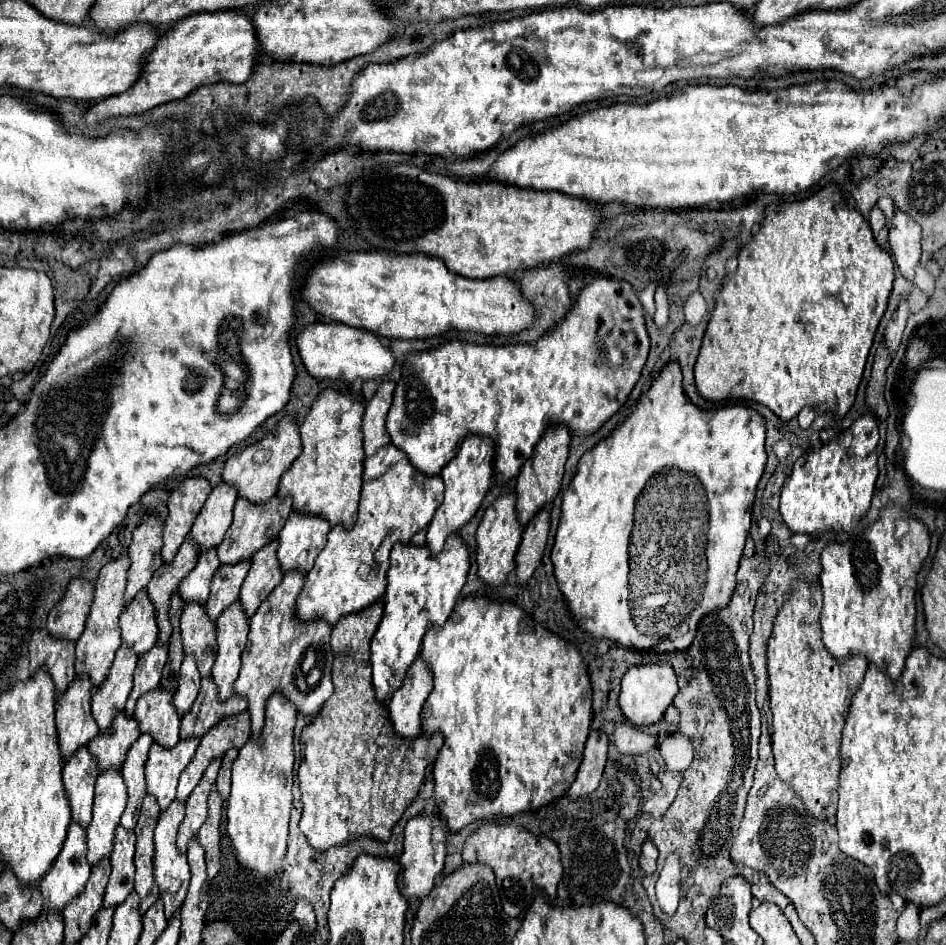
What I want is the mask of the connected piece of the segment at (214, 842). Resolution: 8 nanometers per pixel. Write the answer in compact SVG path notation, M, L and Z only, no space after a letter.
M217 790L211 792L209 796L209 816L205 820L205 824L199 828L197 836L201 846L205 848L205 856L207 856L207 874L209 880L219 872L219 858L221 858L221 848L219 848L219 824L221 824L221 812L223 812L223 800L221 794Z

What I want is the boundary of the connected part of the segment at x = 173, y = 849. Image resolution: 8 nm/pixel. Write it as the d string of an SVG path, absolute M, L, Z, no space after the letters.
M173 800L173 804L161 812L157 828L155 828L155 858L153 858L153 866L155 866L155 880L159 884L159 896L163 898L165 904L165 916L171 918L171 914L183 904L185 894L187 894L187 886L189 886L189 864L187 864L187 856L185 852L177 852L177 828L181 824L185 816L185 804L177 804L177 800Z

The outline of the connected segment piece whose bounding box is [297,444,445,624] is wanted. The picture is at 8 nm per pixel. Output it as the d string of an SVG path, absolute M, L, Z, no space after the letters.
M393 444L369 456L365 460L357 522L351 530L345 530L341 524L331 526L327 544L319 552L297 598L297 616L301 620L325 618L329 624L335 624L341 616L355 614L381 600L393 544L407 544L415 532L427 528L437 506L443 502L443 490L441 476L425 476Z

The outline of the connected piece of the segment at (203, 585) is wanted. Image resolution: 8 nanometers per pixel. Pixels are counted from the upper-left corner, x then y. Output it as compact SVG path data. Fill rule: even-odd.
M211 548L209 552L201 552L197 566L185 576L185 580L179 584L179 594L185 602L205 602L209 596L209 586L217 564L217 550Z

